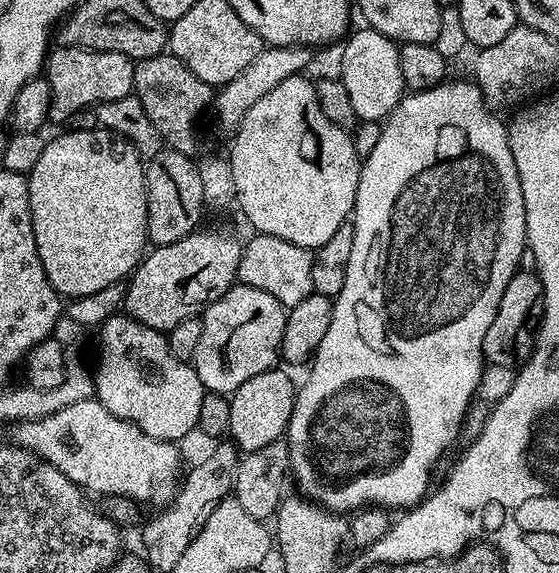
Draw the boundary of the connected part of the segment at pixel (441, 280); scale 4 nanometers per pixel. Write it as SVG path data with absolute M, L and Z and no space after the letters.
M448 79L432 89L411 91L382 122L383 130L381 139L377 139L377 147L373 147L373 151L362 158L353 210L353 255L349 255L345 287L341 287L333 299L329 332L325 334L325 339L321 339L321 347L317 347L309 362L311 374L307 382L298 386L293 415L285 434L291 460L289 473L293 481L295 477L299 484L298 492L335 514L351 515L368 507L403 511L419 504L427 496L432 484L431 468L438 463L439 456L458 439L459 431L461 435L467 409L477 397L480 375L485 368L485 331L489 331L489 323L493 323L493 315L497 315L497 303L501 303L501 294L509 279L520 272L519 260L525 257L527 249L525 199L521 195L521 179L517 175L517 163L509 147L507 126L494 115L492 106L487 104L483 92L471 79Z

